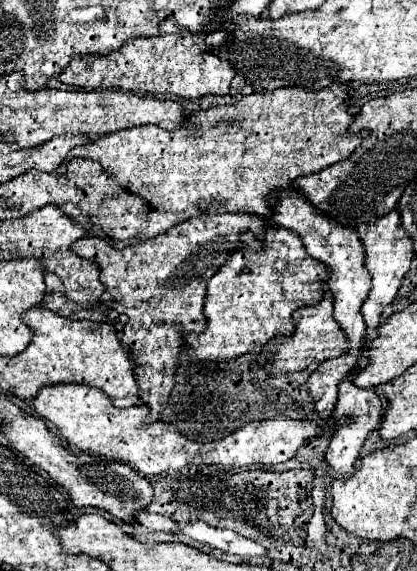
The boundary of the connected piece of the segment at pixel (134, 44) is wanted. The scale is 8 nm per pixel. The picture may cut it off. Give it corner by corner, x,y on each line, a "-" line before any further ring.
157,35
149,39
129,39
121,49
109,55
77,55
67,69
57,77
61,83
67,83
77,89
123,89
135,93
173,93
185,99
199,99
207,93
227,95
235,69
229,61
213,55
207,49
207,43
195,39
189,43
173,41
167,35

